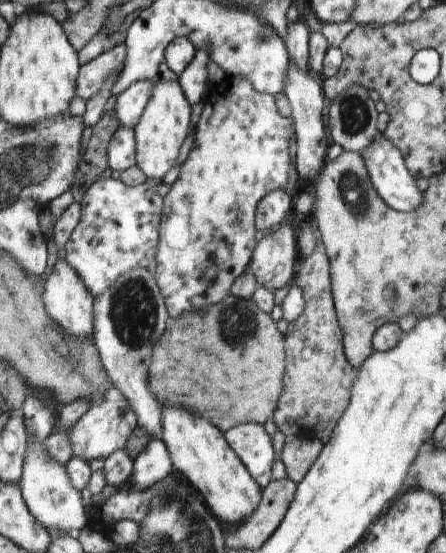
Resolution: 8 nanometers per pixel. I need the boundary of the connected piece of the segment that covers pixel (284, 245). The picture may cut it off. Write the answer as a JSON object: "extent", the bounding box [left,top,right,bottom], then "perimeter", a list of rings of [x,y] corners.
{"extent":[247,221,299,291],"perimeter":[[[288,221],[267,232],[257,242],[247,269],[255,276],[259,286],[269,291],[275,291],[289,285],[289,283],[293,283],[299,261],[295,232]]]}

